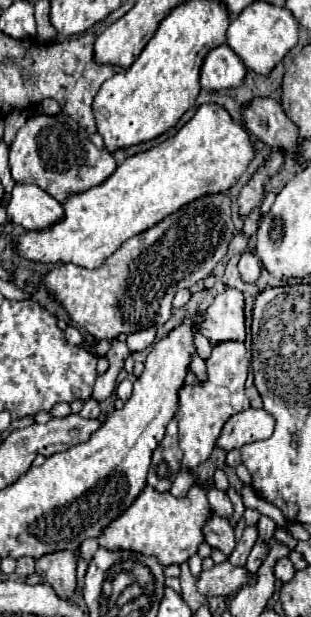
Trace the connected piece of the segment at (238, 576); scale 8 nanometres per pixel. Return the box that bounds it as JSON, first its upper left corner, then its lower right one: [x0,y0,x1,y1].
[196,561,252,597]

